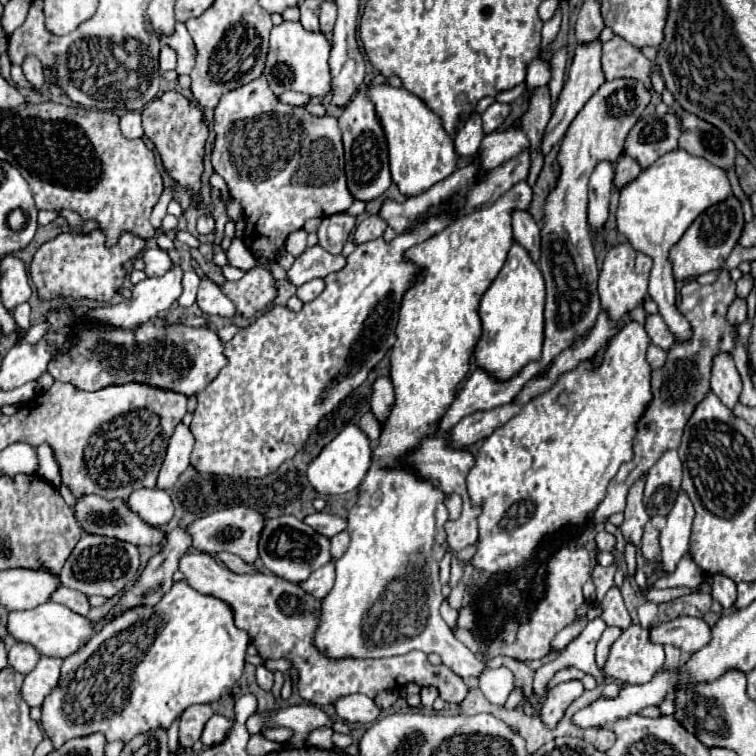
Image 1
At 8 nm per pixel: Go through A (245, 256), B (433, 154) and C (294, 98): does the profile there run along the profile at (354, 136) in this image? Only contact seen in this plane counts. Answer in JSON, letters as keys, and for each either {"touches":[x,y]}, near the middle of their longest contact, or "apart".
{"A":"apart","B":{"touches":[381,125]},"C":"apart"}

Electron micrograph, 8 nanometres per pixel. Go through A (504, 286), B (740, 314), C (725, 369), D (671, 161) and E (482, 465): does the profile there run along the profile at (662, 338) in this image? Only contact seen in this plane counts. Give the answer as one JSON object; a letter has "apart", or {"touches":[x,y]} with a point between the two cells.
{"A":"apart","B":"apart","C":"apart","D":{"touches":[666,324]},"E":{"touches":[646,332]}}

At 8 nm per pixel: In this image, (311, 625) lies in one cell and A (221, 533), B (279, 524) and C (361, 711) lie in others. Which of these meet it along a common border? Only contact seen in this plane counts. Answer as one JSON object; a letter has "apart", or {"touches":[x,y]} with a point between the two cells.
{"A":{"touches":[203,551]},"B":{"touches":[283,578]},"C":{"touches":[353,694]}}

